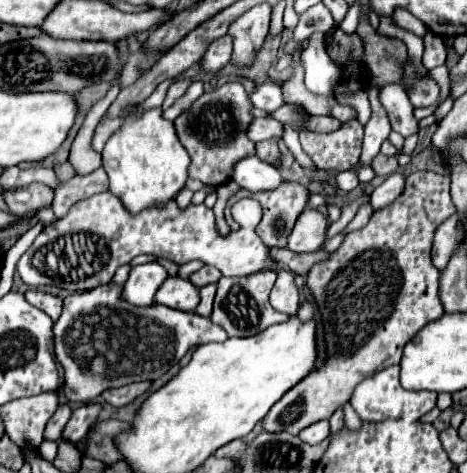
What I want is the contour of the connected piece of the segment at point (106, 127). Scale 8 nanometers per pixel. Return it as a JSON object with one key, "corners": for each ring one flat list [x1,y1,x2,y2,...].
{"corners":[[118,117,118,119,106,119,106,121,102,121,102,123,96,127,96,133,94,133,94,139,92,139,94,151,100,153,100,151,104,149,104,145,106,145,106,141,110,139,110,135,112,135,114,131,118,131,120,125,122,125,122,119,120,119,120,117]]}

